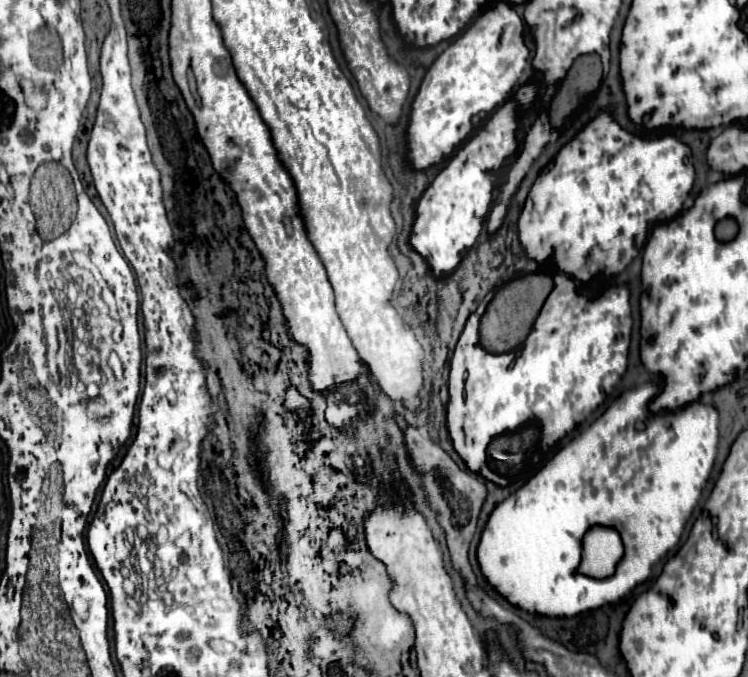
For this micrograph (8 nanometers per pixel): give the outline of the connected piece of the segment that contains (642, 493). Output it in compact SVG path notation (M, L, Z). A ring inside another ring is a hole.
M646 383L638 389L632 389L632 391L626 391L622 393L606 411L602 417L598 417L586 431L582 431L578 437L574 437L566 447L562 447L526 485L522 485L514 495L510 495L506 501L502 501L490 515L484 531L482 531L482 537L480 537L480 543L478 543L478 551L476 551L476 557L478 557L478 565L480 565L480 571L482 575L486 577L486 581L508 601L512 603L514 607L522 609L522 611L528 611L528 613L536 613L536 615L546 615L546 617L574 617L582 611L590 611L590 609L598 609L602 605L608 605L608 603L614 603L622 597L626 597L636 585L644 583L648 577L650 577L650 571L652 571L652 565L664 557L672 547L678 545L680 541L680 535L684 531L684 523L690 519L692 515L692 509L696 507L698 499L700 499L700 493L702 493L702 487L706 485L708 481L708 475L712 471L712 465L714 465L714 459L716 459L716 447L718 447L718 413L714 407L710 405L700 405L700 403L694 403L690 405L688 409L684 411L678 411L678 413L668 413L668 423L666 423L666 415L658 413L658 415L652 415L648 413L648 403L654 399L654 395L658 393L658 385L656 383ZM592 525L602 525L602 527L612 527L620 533L622 537L622 543L624 543L624 557L620 559L620 563L616 565L616 573L608 579L592 579L592 577L586 577L582 573L578 573L578 563L580 563L580 549L582 549L582 537L584 533L592 527Z

